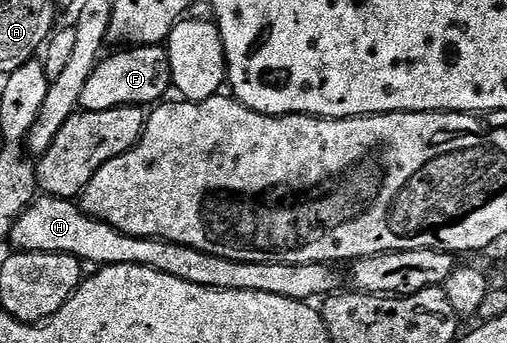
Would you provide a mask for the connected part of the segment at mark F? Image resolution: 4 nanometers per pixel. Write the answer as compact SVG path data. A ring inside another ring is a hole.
M157 45L127 47L122 51L115 51L112 57L104 56L95 66L93 75L89 75L89 83L85 83L85 91L81 91L79 109L109 111L122 105L151 107L162 102L172 89L171 67L166 48Z

